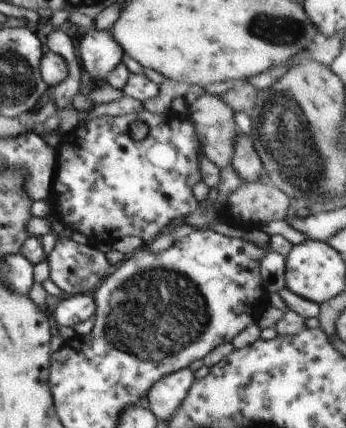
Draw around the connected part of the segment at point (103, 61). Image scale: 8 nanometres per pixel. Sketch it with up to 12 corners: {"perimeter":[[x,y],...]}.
{"perimeter":[[85,30],[81,67],[94,82],[122,63],[109,30]]}

